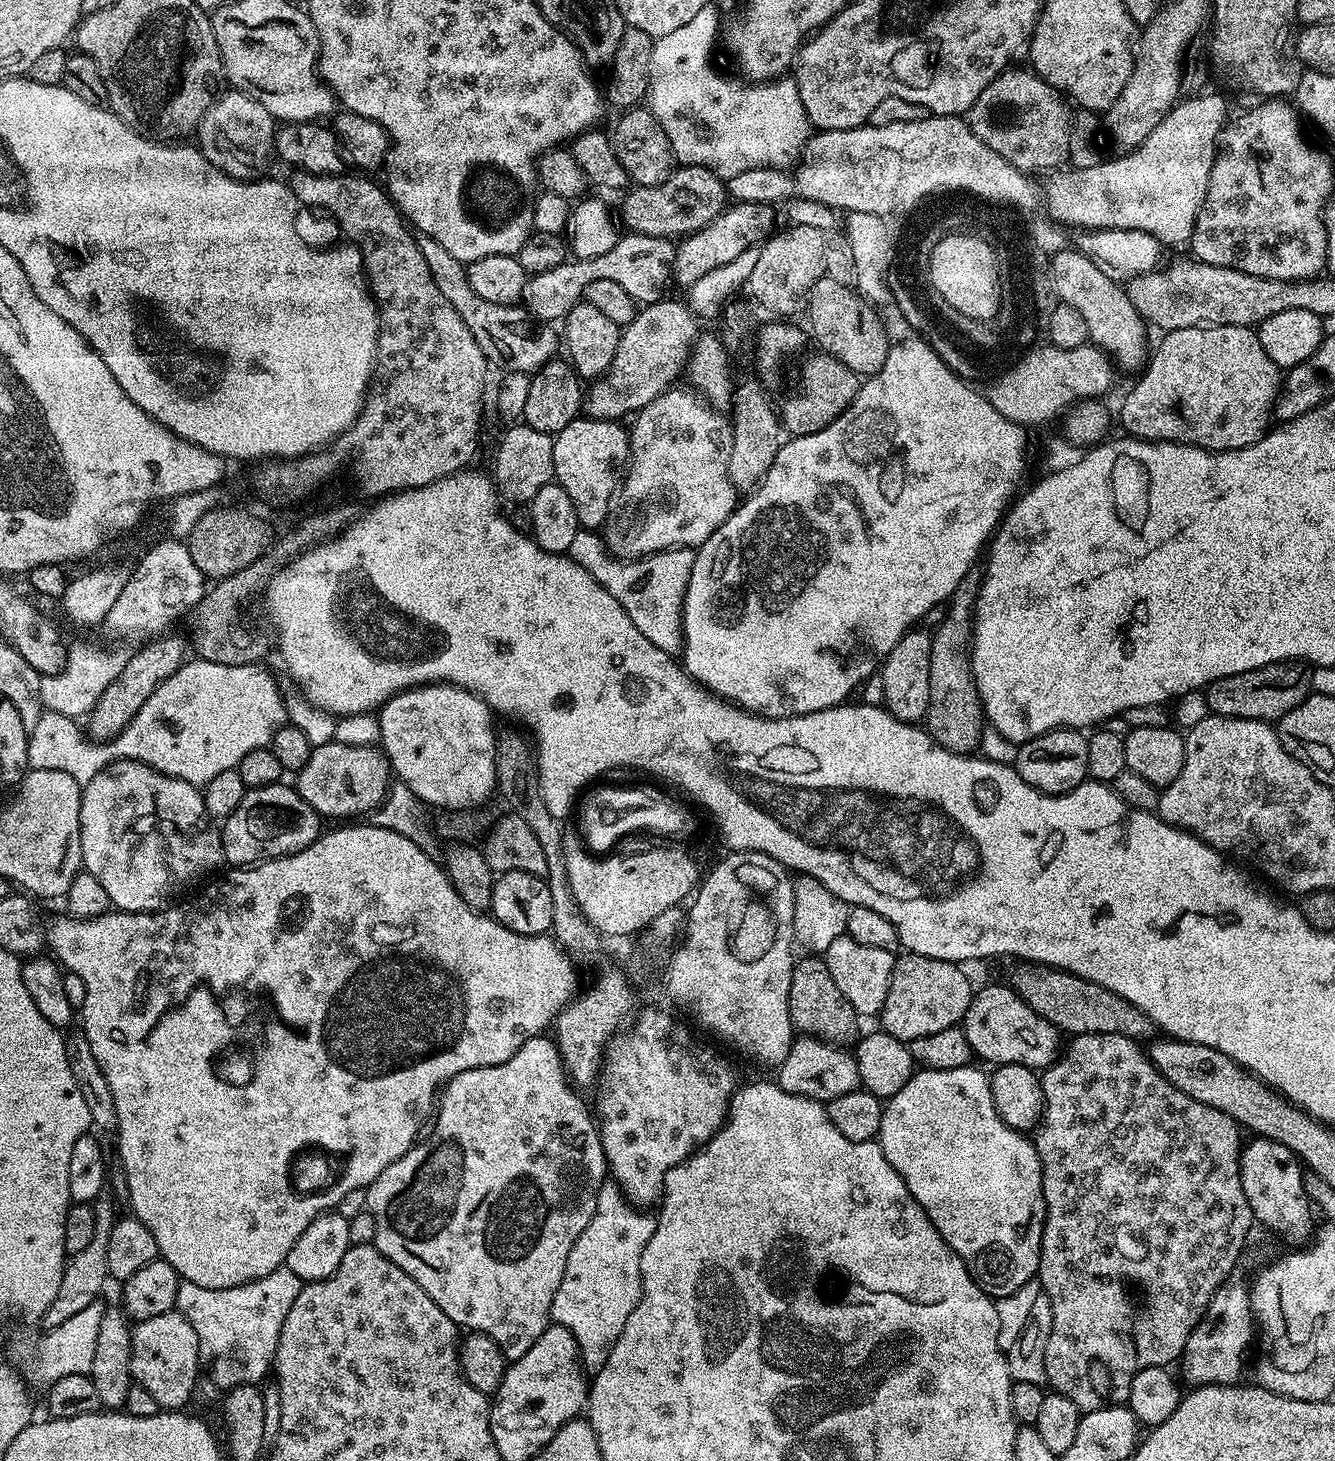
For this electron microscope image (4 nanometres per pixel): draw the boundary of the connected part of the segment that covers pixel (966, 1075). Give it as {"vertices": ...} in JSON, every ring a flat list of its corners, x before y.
{"vertices":[[973,1066,955,1068,954,1070,927,1070,917,1071,898,1090,898,1094,887,1097,884,1104,884,1113,880,1123,880,1135,878,1143,884,1151,886,1162,898,1170,902,1182,906,1182,906,1190,910,1190,912,1197,922,1206,924,1213,930,1218,930,1222,942,1234,942,1238,962,1258,962,1262,968,1267,968,1273,976,1279,976,1283,993,1298,1014,1294,1020,1287,1030,1282,1040,1270,1040,1243,1042,1242,1042,1230,1044,1229,1044,1191,1042,1190,1042,1166,1040,1155,1036,1153,1035,1143,1028,1140,1023,1131,1006,1126,998,1114,998,1110,992,1101,992,1086,987,1075,983,1076]]}

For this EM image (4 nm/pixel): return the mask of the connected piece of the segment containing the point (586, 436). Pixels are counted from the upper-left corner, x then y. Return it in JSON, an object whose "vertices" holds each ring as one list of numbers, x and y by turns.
{"vertices":[[577,418,552,436,552,449,555,483,570,494,581,529,599,529,608,517,608,506,618,487,618,473,630,458,630,436,625,425,615,420]]}

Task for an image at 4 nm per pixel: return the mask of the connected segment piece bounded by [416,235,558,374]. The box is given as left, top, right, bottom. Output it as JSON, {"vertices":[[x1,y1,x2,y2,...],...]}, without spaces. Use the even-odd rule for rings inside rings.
{"vertices":[[417,235,416,245,418,250,422,250,422,258,426,258,426,266,430,266,430,278,434,278,434,286,438,286,446,302,458,310,458,318,462,318,470,334,474,334,474,342,478,342,489,365,496,367,497,364,500,370,532,374,557,355,558,332,552,329,555,327,551,323,537,320,523,307,495,304,486,302,486,298,478,298,478,294,470,290,465,261,454,258,454,254,438,246,434,238]]}

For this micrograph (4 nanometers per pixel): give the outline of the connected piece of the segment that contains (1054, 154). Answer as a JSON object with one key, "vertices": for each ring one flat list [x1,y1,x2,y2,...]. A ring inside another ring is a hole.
{"vertices":[[1016,67,1001,72,998,78,994,78,994,82,990,82,990,86,986,86,986,90,982,90,982,94,978,94,978,102,974,102,974,106,966,113,968,126,979,140,990,146,990,150,1006,158,1006,162,1010,162,1019,172,1033,174,1039,168,1059,169,1059,164,1067,158,1072,148,1072,112,1068,109,1069,101,1035,72,1023,72]]}

